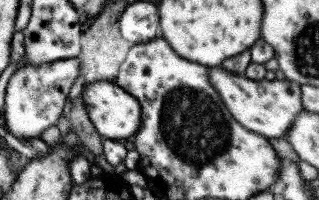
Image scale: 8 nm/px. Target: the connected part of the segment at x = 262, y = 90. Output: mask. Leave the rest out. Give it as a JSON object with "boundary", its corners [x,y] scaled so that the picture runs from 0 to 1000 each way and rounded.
{"boundary":[[[693,330],[658,335],[655,380],[665,425],[677,440],[727,585],[781,655],[831,685],[837,700],[853,685],[897,680],[903,640],[915,635],[918,605],[950,550],[944,425],[897,390],[887,400],[828,390],[796,405],[762,370],[721,365]]]}

